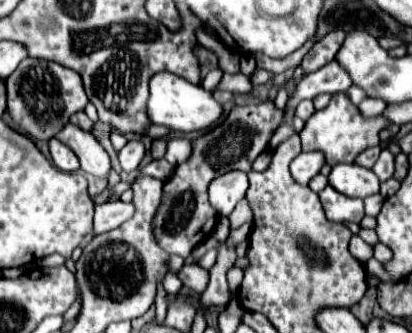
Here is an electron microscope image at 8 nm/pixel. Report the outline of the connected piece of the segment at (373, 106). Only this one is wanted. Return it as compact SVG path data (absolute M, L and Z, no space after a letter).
M367 98L367 100L363 100L363 102L359 104L359 112L361 112L363 116L379 116L379 114L383 114L383 110L385 110L385 104L383 104L381 100L371 100L371 98Z

